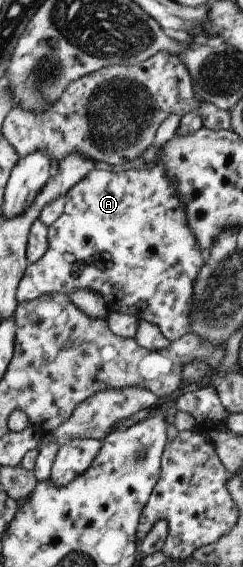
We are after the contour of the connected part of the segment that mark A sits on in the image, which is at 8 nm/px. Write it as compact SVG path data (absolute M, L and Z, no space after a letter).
M157 163L152 164L149 169L142 168L142 170L128 169L114 172L114 170L92 168L90 172L86 172L86 176L82 176L82 178L65 193L62 214L60 214L52 224L47 226L48 246L44 254L42 254L35 263L27 265L24 269L24 274L16 287L16 300L18 300L18 303L26 302L37 296L53 292L62 292L62 294L69 296L72 290L84 288L84 290L98 292L102 296L104 304L108 308L108 312L124 312L124 314L135 316L139 321L144 320L155 324L166 337L166 340L170 342L180 336L184 336L184 334L188 333L188 328L190 328L190 300L192 300L194 278L196 274L198 274L203 261L202 250L198 248L198 244L196 244L196 240L194 240L194 236L192 236L192 232L190 228L188 228L182 200L178 198L178 192L176 192L174 188L176 188L176 184L166 178L164 168Z

